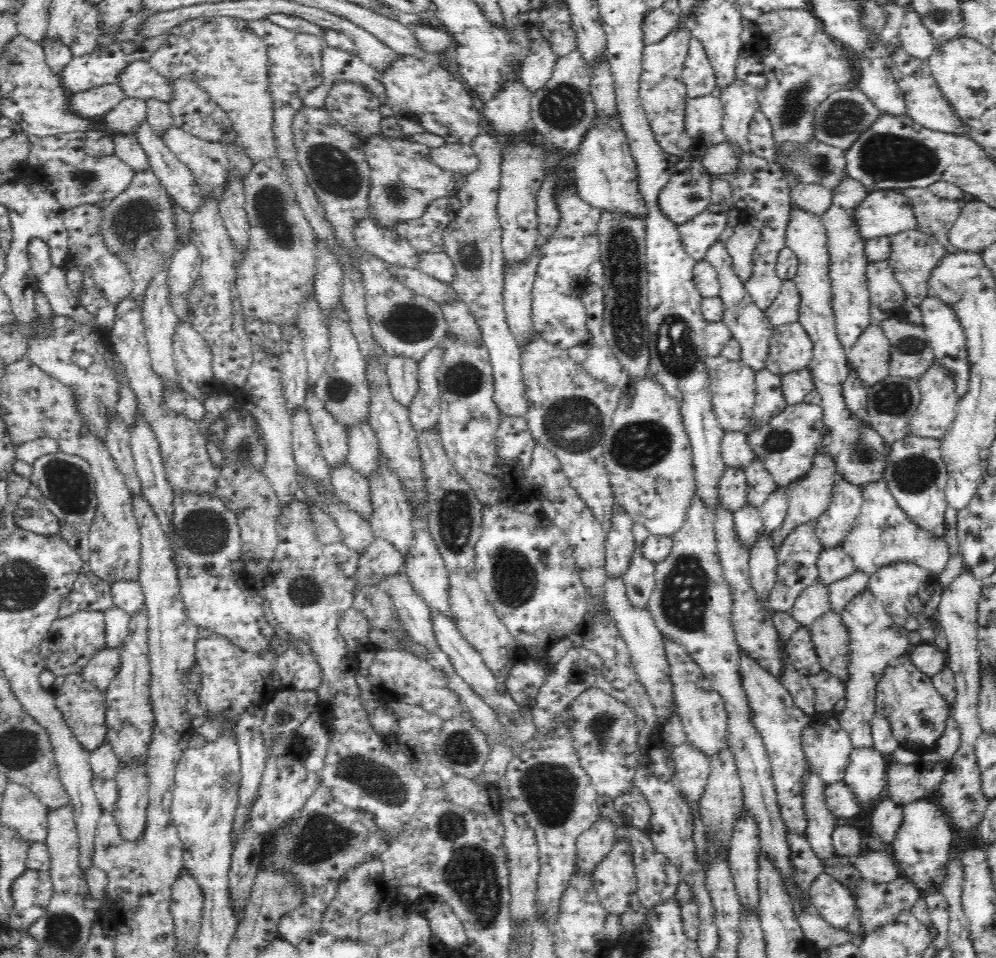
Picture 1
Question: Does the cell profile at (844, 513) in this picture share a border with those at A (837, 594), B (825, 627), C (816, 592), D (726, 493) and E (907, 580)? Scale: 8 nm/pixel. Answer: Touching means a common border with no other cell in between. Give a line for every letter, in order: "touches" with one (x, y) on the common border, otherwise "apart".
A: apart
B: apart
C: apart
D: apart
E: apart

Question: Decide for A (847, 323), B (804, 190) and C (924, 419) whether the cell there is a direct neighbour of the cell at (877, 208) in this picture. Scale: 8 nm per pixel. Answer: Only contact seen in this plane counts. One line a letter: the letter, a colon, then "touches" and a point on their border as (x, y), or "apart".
A: touches (855, 218)
B: apart
C: apart

